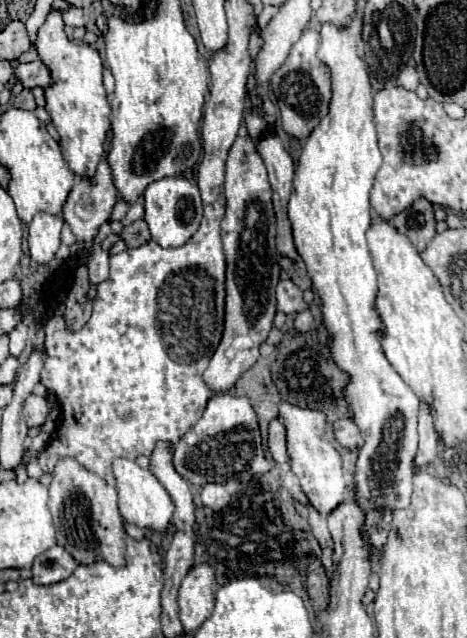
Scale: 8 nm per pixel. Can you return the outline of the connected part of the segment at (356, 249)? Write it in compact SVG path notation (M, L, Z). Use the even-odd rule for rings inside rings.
M354 16L354 24L346 28L346 32L338 32L338 28L330 28L330 24L322 24L322 46L318 50L318 58L332 70L332 100L330 112L326 120L308 136L302 154L298 158L296 174L294 174L294 190L288 204L288 216L294 230L294 246L302 256L308 276L312 280L314 292L322 300L322 324L330 338L330 354L336 366L350 376L344 386L344 398L350 410L352 422L358 426L360 436L364 438L362 446L358 446L356 468L352 474L350 494L364 514L364 538L370 544L372 552L380 554L392 522L392 510L406 508L412 496L412 476L414 476L414 456L418 448L418 398L412 388L398 376L388 358L382 352L380 336L384 334L384 324L380 314L376 312L376 270L372 266L372 258L366 244L366 230L372 224L370 212L370 190L374 184L374 176L382 164L382 156L376 144L376 130L372 122L372 88L368 82L368 68L362 60L362 20Z

